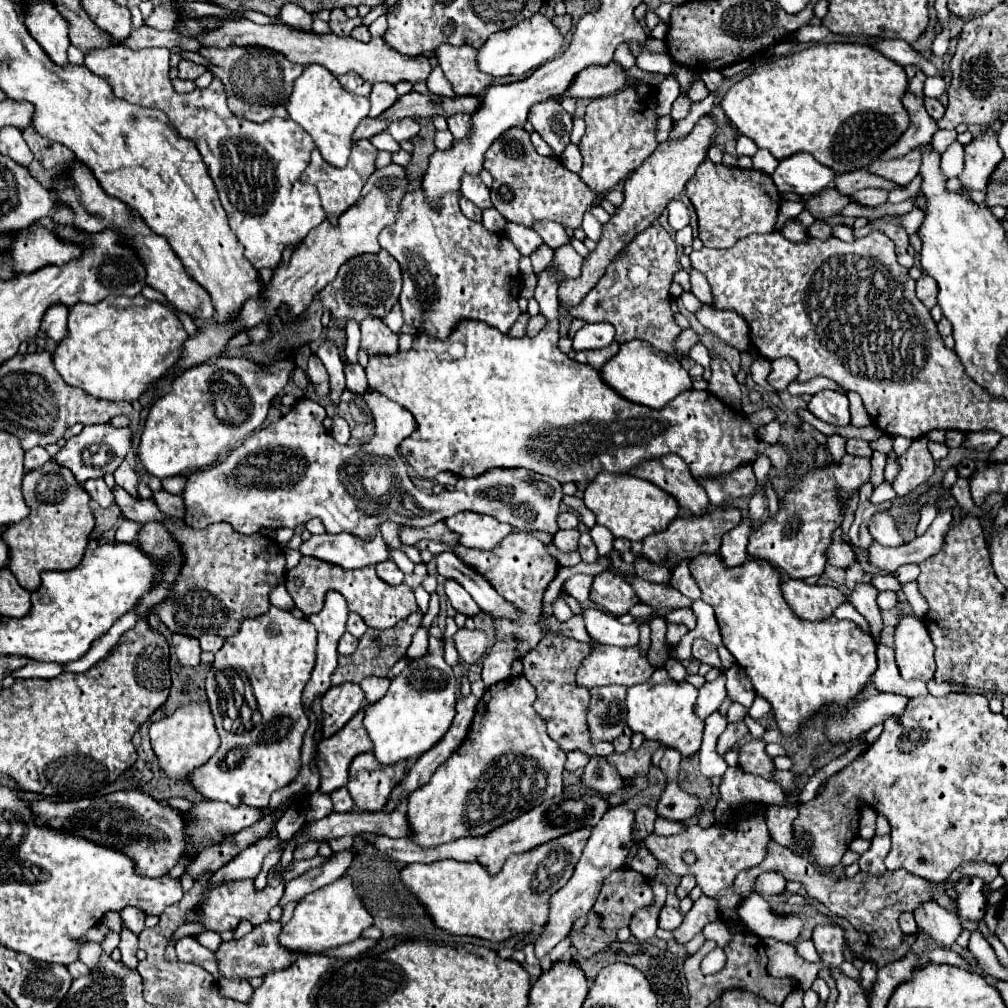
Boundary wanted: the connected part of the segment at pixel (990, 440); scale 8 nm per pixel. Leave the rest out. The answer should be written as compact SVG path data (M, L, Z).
M980 430L980 432L972 432L966 434L966 442L964 446L974 448L974 450L982 450L982 452L990 452L992 448L996 448L996 444L1002 440L1002 436L998 432L992 430Z

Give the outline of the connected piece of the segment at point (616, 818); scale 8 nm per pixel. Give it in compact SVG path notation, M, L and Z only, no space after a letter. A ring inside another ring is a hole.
M614 806L592 828L592 836L588 838L588 844L574 868L572 878L550 898L548 924L544 926L542 934L536 940L536 958L538 960L542 960L564 936L568 936L574 920L578 920L580 916L586 916L590 912L590 908L594 906L596 896L600 892L602 880L606 876L610 876L612 870L620 868L620 864L624 862L624 856L628 856L628 848L632 846L632 822L634 822L632 810L628 810L624 806Z

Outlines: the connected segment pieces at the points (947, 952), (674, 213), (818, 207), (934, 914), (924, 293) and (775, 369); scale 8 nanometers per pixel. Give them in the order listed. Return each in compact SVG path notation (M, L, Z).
M936 948L930 952L930 960L934 964L952 964L952 966L958 966L958 968L966 968L966 970L972 970L970 962L966 962L958 952L954 952L952 948Z
M672 200L668 204L668 214L670 214L670 226L674 230L680 230L680 228L684 228L684 226L690 224L690 210L680 200Z
M826 188L820 194L808 198L806 204L808 204L808 210L816 218L824 220L824 218L830 218L830 216L838 216L850 204L850 198L840 194L836 188Z
M936 902L922 904L920 908L914 910L914 916L918 928L930 934L942 946L952 946L962 932L962 922L958 914L944 910Z
M922 274L918 280L916 280L916 294L918 298L924 302L924 306L930 310L932 306L936 306L936 294L938 294L938 284L932 276L928 274Z
M778 358L778 360L772 360L772 370L768 374L768 384L782 392L792 380L796 380L798 376L798 364L796 360L792 358Z

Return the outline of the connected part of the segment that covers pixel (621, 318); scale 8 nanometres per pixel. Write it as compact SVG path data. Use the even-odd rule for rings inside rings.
M654 220L650 228L636 234L636 238L624 248L624 252L612 260L612 264L606 268L606 274L600 278L600 282L590 290L590 294L576 308L570 308L570 314L586 322L610 322L616 328L614 340L620 344L640 338L650 342L658 350L676 356L672 352L672 344L674 338L680 334L680 326L676 326L672 318L670 298L668 298L670 296L668 290L676 270L678 270L676 244L670 238L670 234L662 228L662 224ZM630 262L638 262L646 266L650 272L650 280L628 280L626 272Z

